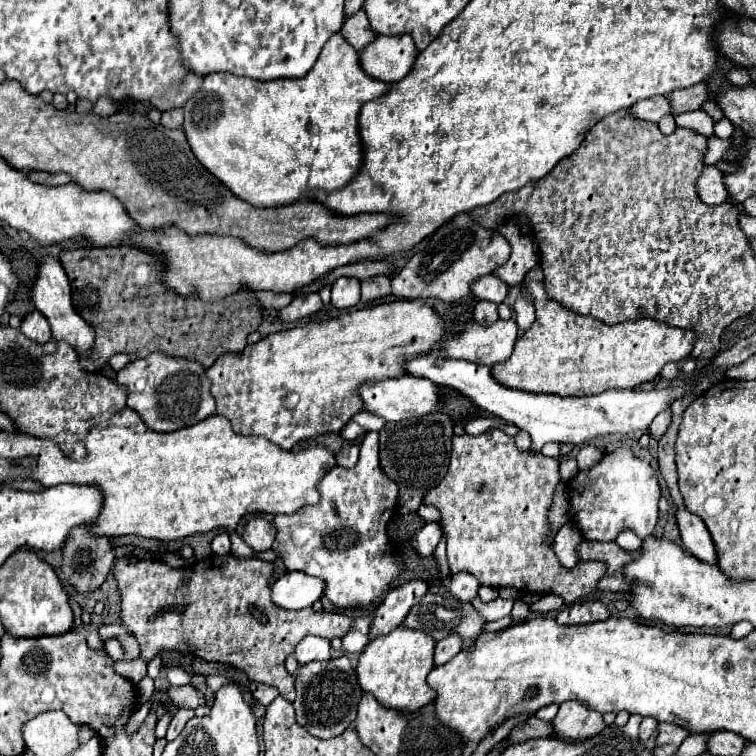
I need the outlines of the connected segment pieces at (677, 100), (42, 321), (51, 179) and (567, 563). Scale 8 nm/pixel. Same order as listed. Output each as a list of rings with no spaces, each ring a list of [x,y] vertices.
[[[702,82],[686,90],[674,90],[672,94],[668,94],[668,98],[672,102],[672,112],[682,114],[682,112],[692,112],[692,110],[702,110],[702,104],[710,96],[708,96],[708,86]]]
[[[38,310],[30,312],[28,316],[24,316],[20,330],[22,330],[22,334],[26,338],[30,338],[32,342],[38,342],[38,344],[46,344],[52,338],[50,324],[48,324],[48,320]]]
[[[30,170],[26,176],[32,182],[48,184],[48,186],[60,186],[60,184],[66,184],[70,180],[70,176],[66,176],[66,174],[50,174],[50,172],[36,172],[36,170]]]
[[[566,522],[554,536],[554,552],[564,568],[572,568],[578,562],[578,544],[582,542],[582,532],[574,524]]]

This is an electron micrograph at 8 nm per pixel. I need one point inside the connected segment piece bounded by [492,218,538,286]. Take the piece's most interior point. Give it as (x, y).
(524, 251)

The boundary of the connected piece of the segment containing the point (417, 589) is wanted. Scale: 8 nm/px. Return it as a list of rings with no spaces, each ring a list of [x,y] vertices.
[[[410,580],[402,584],[398,590],[392,590],[386,600],[378,606],[374,612],[374,622],[370,630],[370,638],[382,636],[392,632],[402,624],[402,620],[408,616],[410,608],[422,600],[422,596],[428,592],[428,584],[422,580]]]

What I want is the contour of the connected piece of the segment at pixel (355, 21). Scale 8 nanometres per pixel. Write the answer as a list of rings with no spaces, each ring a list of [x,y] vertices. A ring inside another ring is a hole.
[[[356,12],[352,18],[346,18],[342,24],[342,36],[346,36],[346,40],[360,52],[362,48],[366,48],[372,40],[378,38],[378,34],[370,28],[368,16],[366,12]]]

